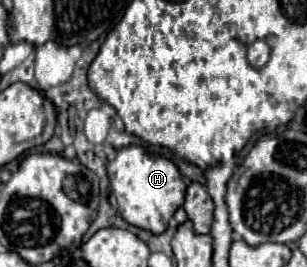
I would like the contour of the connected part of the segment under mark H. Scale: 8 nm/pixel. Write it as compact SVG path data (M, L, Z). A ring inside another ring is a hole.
M139 145L123 147L117 157L107 165L107 173L111 181L111 191L115 193L119 203L121 217L135 227L143 227L151 233L163 233L175 209L183 205L185 183L177 165L167 157L147 153Z

